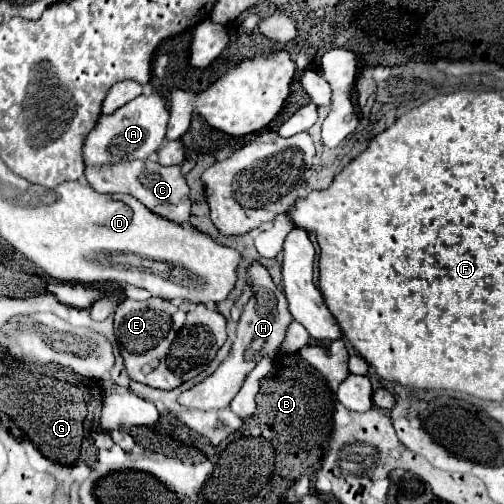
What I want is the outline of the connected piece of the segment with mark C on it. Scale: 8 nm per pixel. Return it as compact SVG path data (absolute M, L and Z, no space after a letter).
M128 160L118 162L110 166L90 166L84 172L90 186L94 186L98 192L112 194L112 192L124 192L140 200L146 208L150 208L154 214L168 218L176 224L186 224L190 218L190 198L188 198L188 184L184 176L180 174L180 166L160 166L150 160Z

